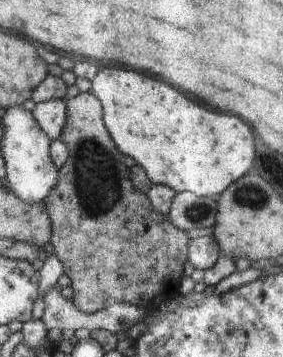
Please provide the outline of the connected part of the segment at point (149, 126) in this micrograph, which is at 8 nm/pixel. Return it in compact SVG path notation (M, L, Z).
M99 69L92 82L92 95L104 105L104 123L109 136L122 155L131 157L145 171L152 185L169 187L175 193L190 192L201 198L217 198L219 193L253 167L253 133L239 117L195 105L167 83L129 69Z

